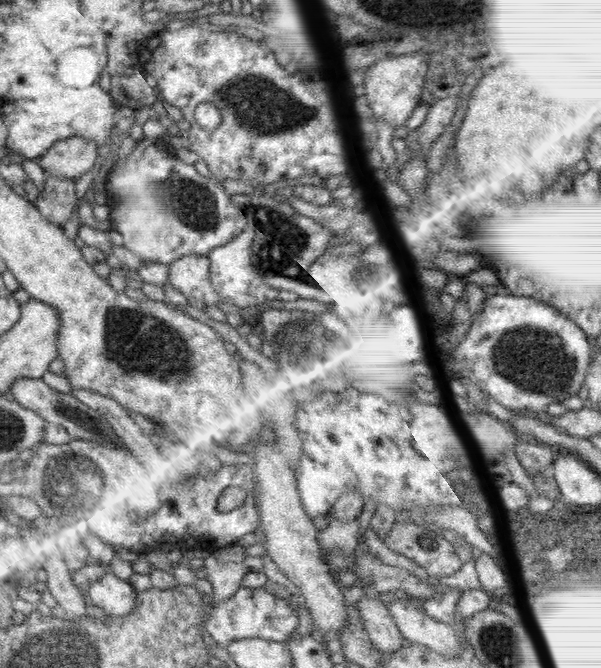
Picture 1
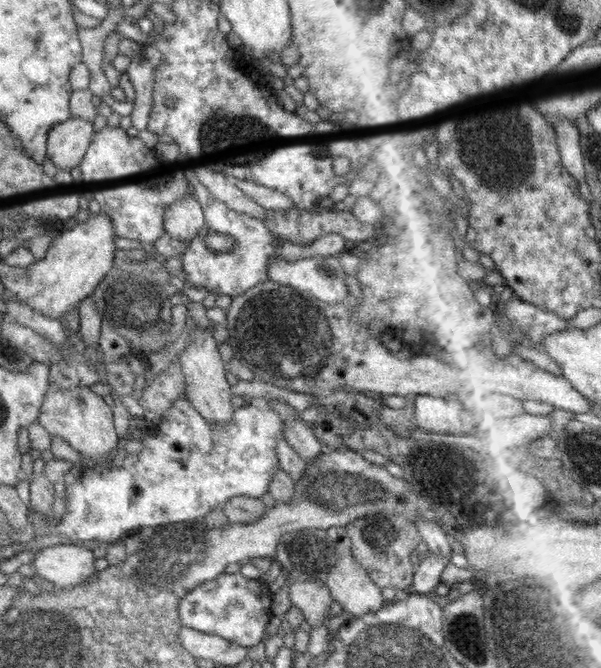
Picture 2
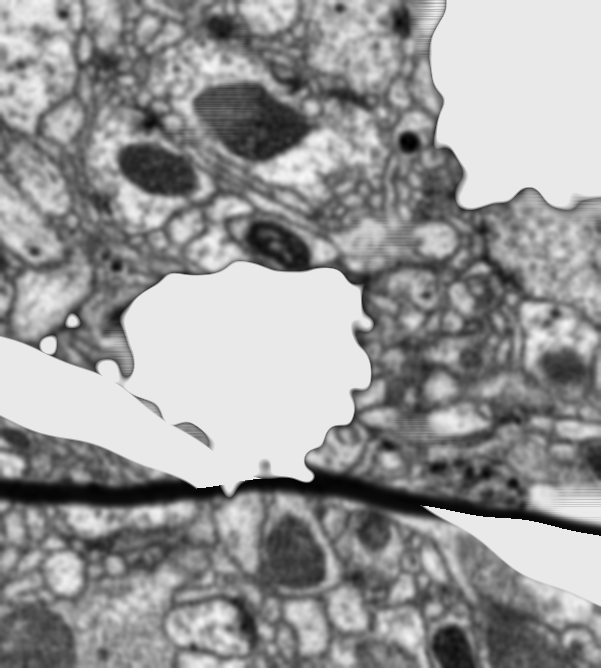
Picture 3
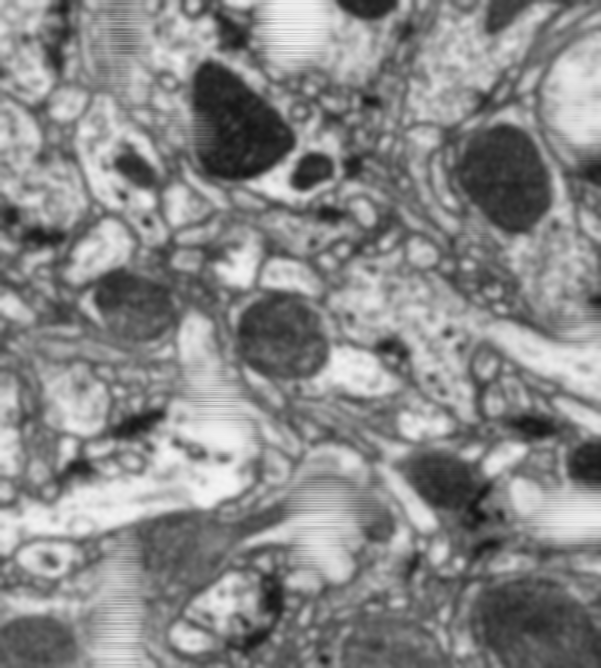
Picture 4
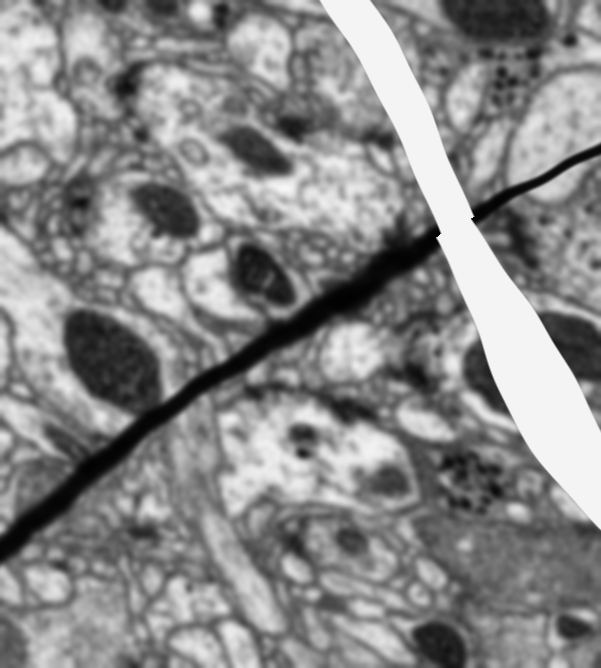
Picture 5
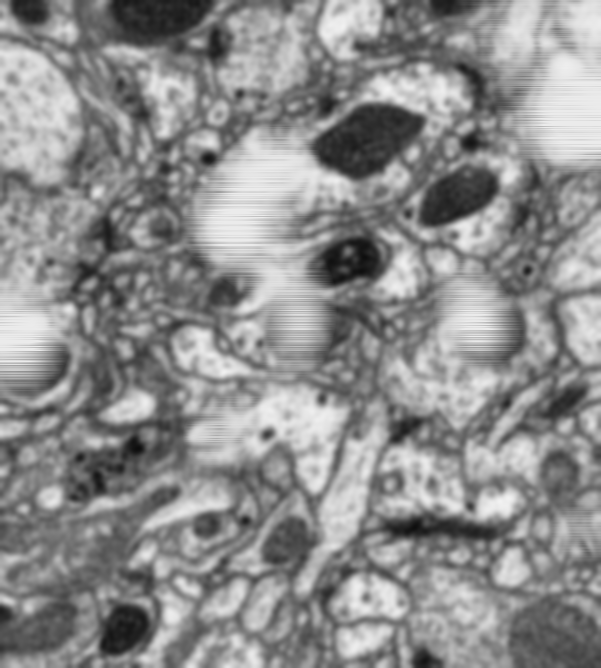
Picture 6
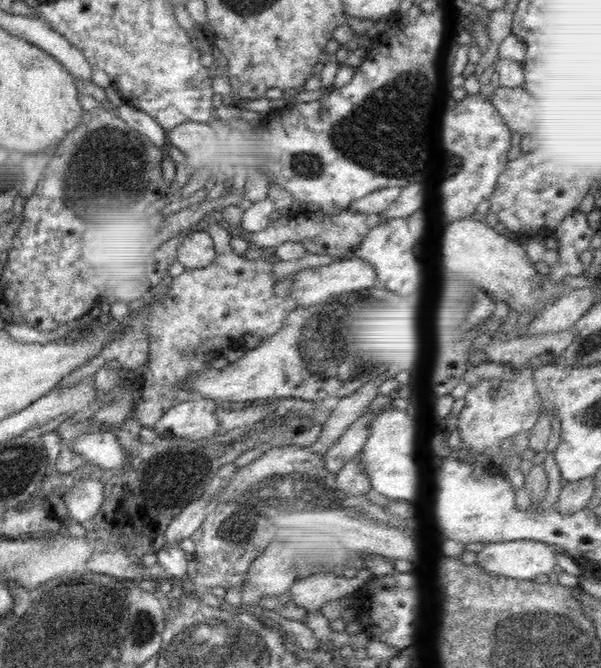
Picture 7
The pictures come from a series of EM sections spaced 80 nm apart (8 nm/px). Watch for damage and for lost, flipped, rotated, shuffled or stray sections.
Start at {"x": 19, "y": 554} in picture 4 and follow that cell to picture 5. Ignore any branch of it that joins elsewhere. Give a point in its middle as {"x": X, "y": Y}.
{"x": 53, "y": 585}

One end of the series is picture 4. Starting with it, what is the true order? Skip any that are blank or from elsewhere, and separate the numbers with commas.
4, 7, 2, 3, 6, 1, 5

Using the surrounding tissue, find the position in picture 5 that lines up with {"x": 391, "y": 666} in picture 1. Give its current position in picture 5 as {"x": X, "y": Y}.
{"x": 322, "y": 660}

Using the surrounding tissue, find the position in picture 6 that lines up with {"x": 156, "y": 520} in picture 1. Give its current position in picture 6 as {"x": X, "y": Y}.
{"x": 463, "y": 503}

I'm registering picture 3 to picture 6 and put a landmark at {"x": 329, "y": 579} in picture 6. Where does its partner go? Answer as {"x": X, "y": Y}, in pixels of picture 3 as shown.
{"x": 246, "y": 609}

